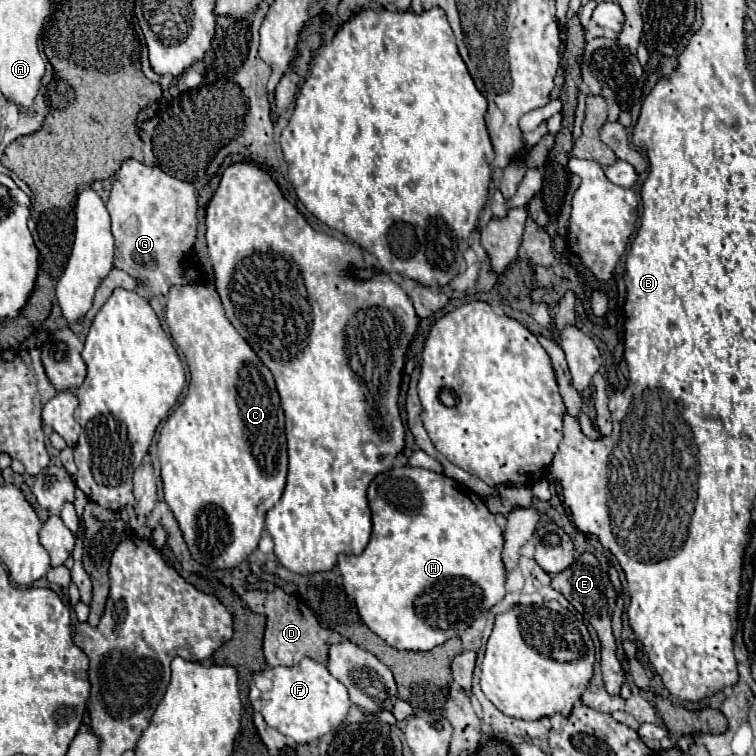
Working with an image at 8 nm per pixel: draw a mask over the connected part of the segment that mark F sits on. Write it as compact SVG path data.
M305 657L293 667L269 667L253 675L251 685L251 705L257 713L263 715L267 725L291 737L295 743L311 743L331 729L335 729L349 711L347 689L329 675L327 667Z

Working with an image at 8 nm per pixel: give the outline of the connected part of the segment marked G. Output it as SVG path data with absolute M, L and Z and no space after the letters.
M125 159L117 171L107 211L115 237L113 267L135 277L149 297L165 295L171 285L201 281L199 265L183 261L197 235L197 189L193 183L175 179L159 167Z

